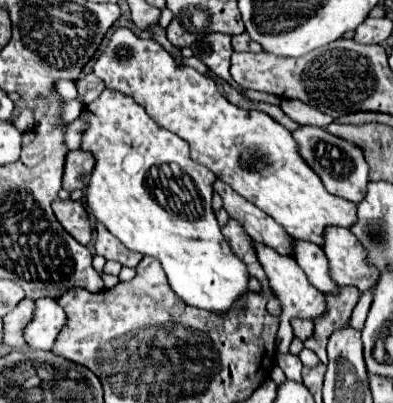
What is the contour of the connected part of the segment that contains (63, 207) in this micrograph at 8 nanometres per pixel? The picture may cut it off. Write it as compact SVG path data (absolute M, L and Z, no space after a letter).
M54 200L52 210L62 224L62 228L74 236L80 244L88 244L92 238L92 228L88 220L88 212L80 200Z

